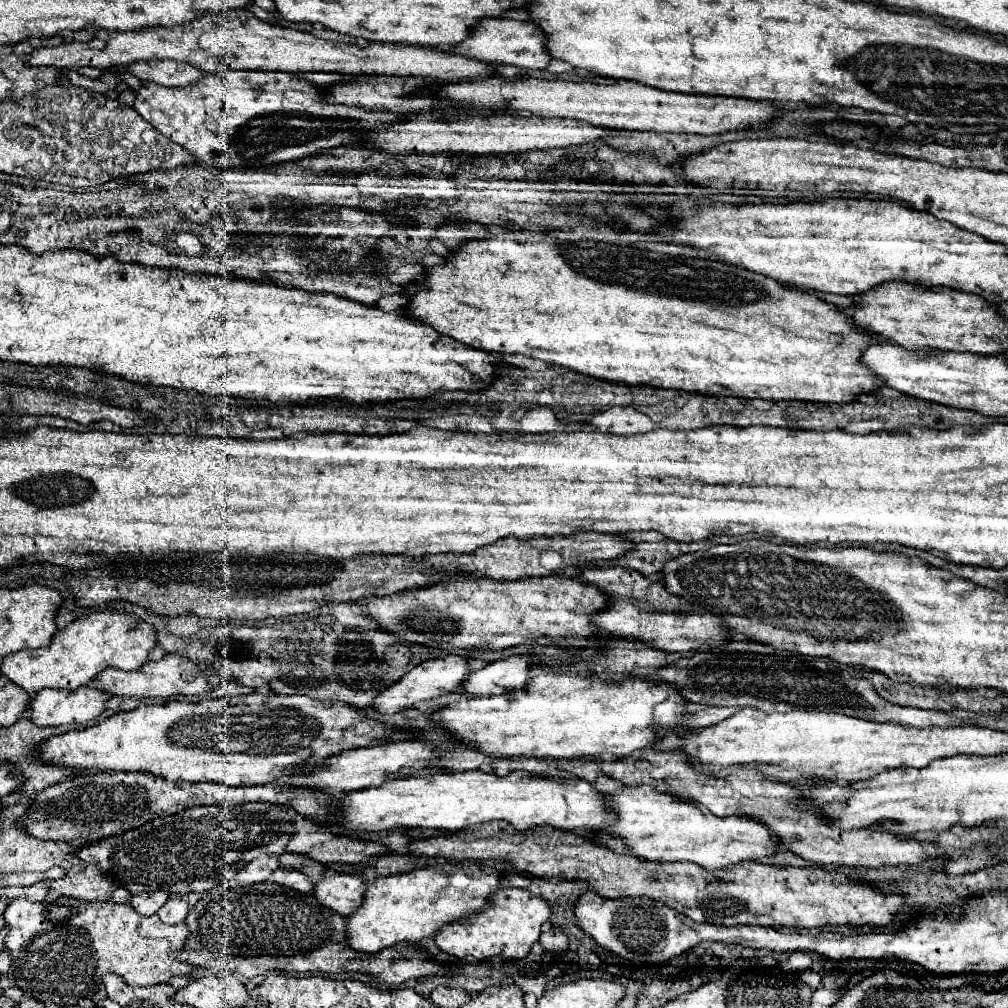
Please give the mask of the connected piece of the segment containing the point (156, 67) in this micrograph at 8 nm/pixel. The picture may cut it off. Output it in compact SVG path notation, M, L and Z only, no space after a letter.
M139 61L125 69L139 77L141 81L153 81L163 87L183 87L189 83L197 83L205 75L205 71L179 61Z

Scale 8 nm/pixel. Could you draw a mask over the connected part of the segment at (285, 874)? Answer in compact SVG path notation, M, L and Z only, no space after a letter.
M281 867L273 873L273 877L269 879L273 883L279 883L279 885L285 885L285 887L291 887L295 891L301 891L301 893L311 893L313 891L313 883L311 879L303 873L303 871L297 871L297 869L287 869L287 867Z

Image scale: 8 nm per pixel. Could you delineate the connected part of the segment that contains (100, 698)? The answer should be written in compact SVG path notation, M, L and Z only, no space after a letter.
M91 685L75 691L41 689L29 703L31 721L39 727L85 725L107 709L111 697L111 693L101 693L101 689L93 689Z

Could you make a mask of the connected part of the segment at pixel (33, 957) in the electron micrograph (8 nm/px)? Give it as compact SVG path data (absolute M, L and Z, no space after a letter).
M67 897L51 903L13 899L11 905L5 909L5 921L11 927L9 935L5 937L5 947L13 955L15 971L11 975L15 977L15 985L43 1003L79 1005L79 1001L93 997L103 987L103 975L107 973L121 975L129 985L155 985L167 983L169 979L179 975L189 977L197 971L197 967L171 957L171 953L185 947L185 941L189 937L187 925L165 925L157 915L139 915L131 905L107 901L67 901Z

